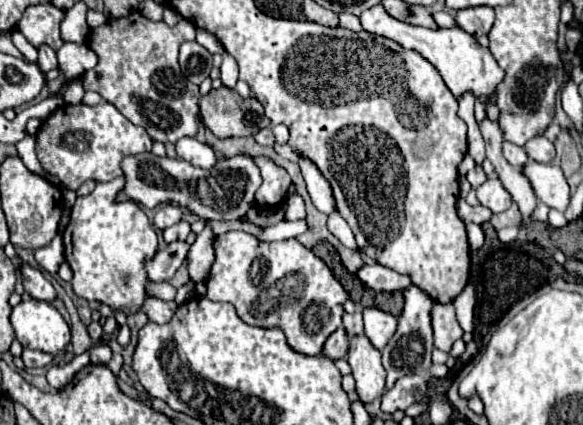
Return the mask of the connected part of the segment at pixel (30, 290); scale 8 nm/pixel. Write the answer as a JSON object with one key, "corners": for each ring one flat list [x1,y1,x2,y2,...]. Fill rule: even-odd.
{"corners":[[20,262,20,266,16,266,16,272,22,278,22,284,24,284,26,294,30,294,32,298,46,300,46,302,52,302,56,298,54,286,42,276,40,270,34,270,30,264]]}

